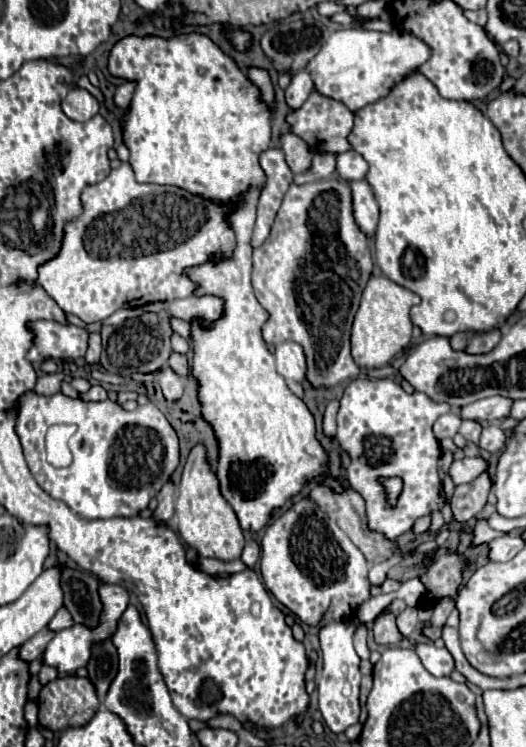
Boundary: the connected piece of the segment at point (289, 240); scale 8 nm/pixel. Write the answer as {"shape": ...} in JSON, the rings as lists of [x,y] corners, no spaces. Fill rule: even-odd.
{"shape":[[[322,179],[304,185],[292,183],[284,195],[270,237],[262,247],[254,249],[252,259],[252,287],[258,303],[268,313],[268,321],[262,327],[262,339],[268,348],[282,341],[300,343],[308,365],[306,379],[314,389],[332,389],[350,377],[356,379],[360,367],[350,355],[350,327],[362,299],[362,287],[366,287],[372,275],[372,255],[366,233],[358,231],[354,223],[350,185],[340,179]]]}

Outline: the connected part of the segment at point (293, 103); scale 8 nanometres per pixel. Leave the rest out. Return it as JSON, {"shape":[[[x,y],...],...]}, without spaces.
{"shape":[[[300,71],[298,75],[292,77],[290,87],[286,89],[286,103],[288,103],[288,107],[296,111],[298,107],[302,107],[302,103],[310,97],[312,91],[314,91],[314,83],[312,83],[310,73]]]}

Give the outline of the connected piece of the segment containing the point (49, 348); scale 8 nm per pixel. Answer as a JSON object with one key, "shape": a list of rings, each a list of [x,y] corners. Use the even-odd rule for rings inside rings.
{"shape":[[[42,319],[28,323],[28,329],[34,335],[34,343],[26,355],[30,363],[42,363],[46,359],[66,361],[86,355],[90,333],[82,327]]]}

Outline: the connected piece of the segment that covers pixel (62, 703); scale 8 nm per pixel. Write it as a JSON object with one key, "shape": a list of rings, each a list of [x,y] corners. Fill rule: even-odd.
{"shape":[[[66,675],[66,677],[58,677],[58,679],[50,681],[48,685],[42,687],[38,701],[40,701],[40,705],[38,705],[40,707],[40,713],[38,713],[40,725],[48,727],[52,731],[86,725],[100,707],[100,701],[96,697],[96,691],[94,691],[94,685],[90,683],[90,679],[78,677],[78,675]]]}

